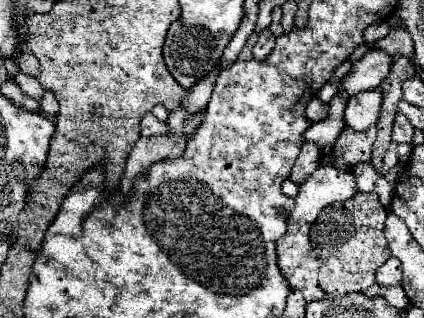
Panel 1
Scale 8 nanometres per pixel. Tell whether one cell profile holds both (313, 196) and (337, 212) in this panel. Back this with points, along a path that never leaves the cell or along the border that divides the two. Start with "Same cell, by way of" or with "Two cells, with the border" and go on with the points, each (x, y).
Two cells, with the border (322, 290), (319, 282), (321, 263), (318, 256), (313, 252), (309, 236), (310, 229), (318, 215), (328, 205), (344, 202), (358, 192)

